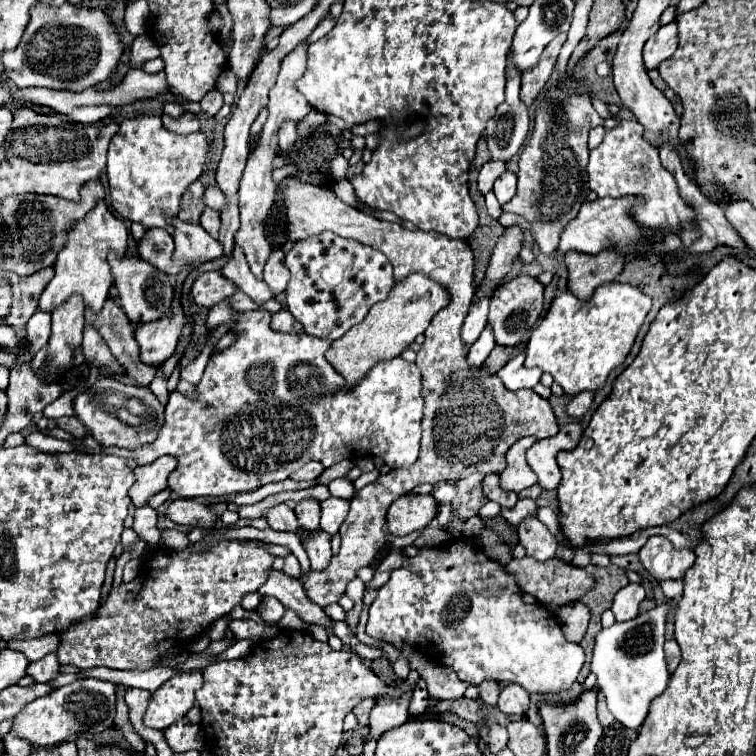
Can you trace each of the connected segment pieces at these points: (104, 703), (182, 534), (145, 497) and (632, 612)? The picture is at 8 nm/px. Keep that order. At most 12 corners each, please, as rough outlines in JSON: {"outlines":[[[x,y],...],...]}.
{"outlines":[[[83,678],[29,702],[13,732],[47,748],[113,728],[115,686]],[[173,528],[161,534],[161,546],[183,550],[189,546],[191,528]],[[161,456],[135,468],[129,492],[133,504],[145,506],[167,488],[177,458]],[[627,584],[611,606],[617,622],[633,620],[645,600],[641,584]]]}

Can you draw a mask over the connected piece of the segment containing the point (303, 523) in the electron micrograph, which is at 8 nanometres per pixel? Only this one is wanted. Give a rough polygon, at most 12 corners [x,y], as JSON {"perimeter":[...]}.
{"perimeter":[[303,500],[297,504],[299,532],[319,530],[319,502]]}

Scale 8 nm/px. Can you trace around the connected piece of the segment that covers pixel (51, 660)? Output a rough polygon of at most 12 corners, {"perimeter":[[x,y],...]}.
{"perimeter":[[47,654],[29,662],[35,682],[49,682],[59,674],[57,656]]}

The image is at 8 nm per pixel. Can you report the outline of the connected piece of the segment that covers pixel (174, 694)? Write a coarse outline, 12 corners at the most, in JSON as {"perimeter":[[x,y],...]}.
{"perimeter":[[201,672],[169,678],[149,698],[147,728],[165,730],[195,704]]}

